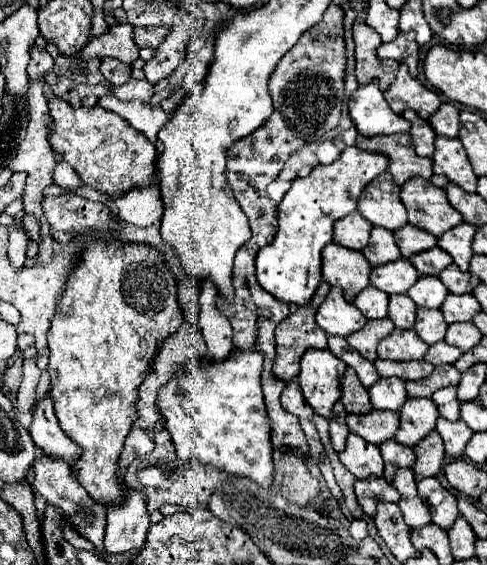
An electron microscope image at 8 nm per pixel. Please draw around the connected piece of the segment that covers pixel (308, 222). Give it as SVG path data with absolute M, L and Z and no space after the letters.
M349 146L333 164L315 166L309 176L295 178L277 206L277 234L257 252L259 286L285 304L309 304L321 282L321 250L333 242L333 224L357 208L361 190L389 166L387 156Z

